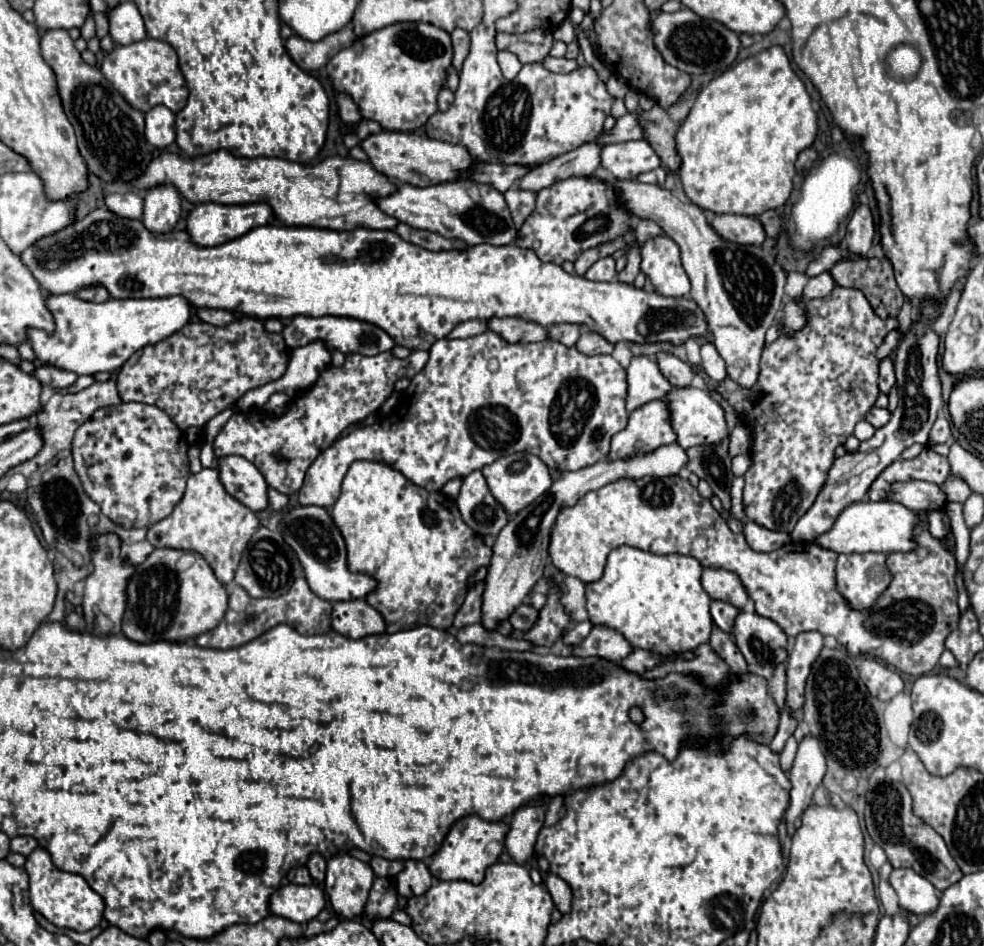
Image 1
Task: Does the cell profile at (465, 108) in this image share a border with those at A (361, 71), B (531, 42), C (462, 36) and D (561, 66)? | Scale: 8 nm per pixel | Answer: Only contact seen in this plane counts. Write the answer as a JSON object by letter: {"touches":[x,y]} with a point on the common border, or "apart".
{"A":{"touches":[430,116]},"B":{"touches":[532,63]},"C":{"touches":[468,53]},"D":{"touches":[558,72]}}

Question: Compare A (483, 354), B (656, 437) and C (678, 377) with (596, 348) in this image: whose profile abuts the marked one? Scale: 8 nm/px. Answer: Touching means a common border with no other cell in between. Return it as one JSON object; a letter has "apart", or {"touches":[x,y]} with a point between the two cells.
{"A":{"touches":[589,355]},"B":"apart","C":"apart"}

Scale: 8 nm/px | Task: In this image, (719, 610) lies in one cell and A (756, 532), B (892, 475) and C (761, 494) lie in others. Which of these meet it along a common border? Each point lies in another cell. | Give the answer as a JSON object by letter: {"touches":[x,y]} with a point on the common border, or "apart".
{"A":"apart","B":"apart","C":"apart"}

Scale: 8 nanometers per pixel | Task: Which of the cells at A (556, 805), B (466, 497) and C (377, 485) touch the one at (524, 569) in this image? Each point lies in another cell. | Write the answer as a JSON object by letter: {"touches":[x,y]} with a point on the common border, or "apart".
{"A":"apart","B":{"touches":[502,527]},"C":{"touches":[490,557]}}

